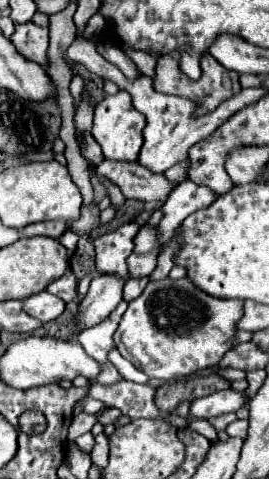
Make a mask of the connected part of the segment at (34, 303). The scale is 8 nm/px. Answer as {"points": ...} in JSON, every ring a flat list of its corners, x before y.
{"points":[[41,291,41,293,37,293,37,295,29,297,29,299,25,299,23,309,25,309,31,317,35,317,35,319,47,323,47,321,57,319,57,317,65,311,65,301,59,301,59,297,51,295,49,291]]}

